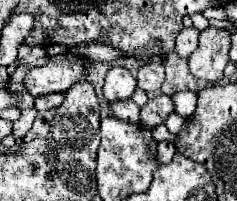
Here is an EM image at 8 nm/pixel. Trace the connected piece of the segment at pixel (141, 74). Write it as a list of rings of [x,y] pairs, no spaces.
[[[148,62],[140,66],[136,74],[136,82],[138,82],[138,88],[142,88],[144,92],[158,90],[164,82],[164,66],[160,62]]]

